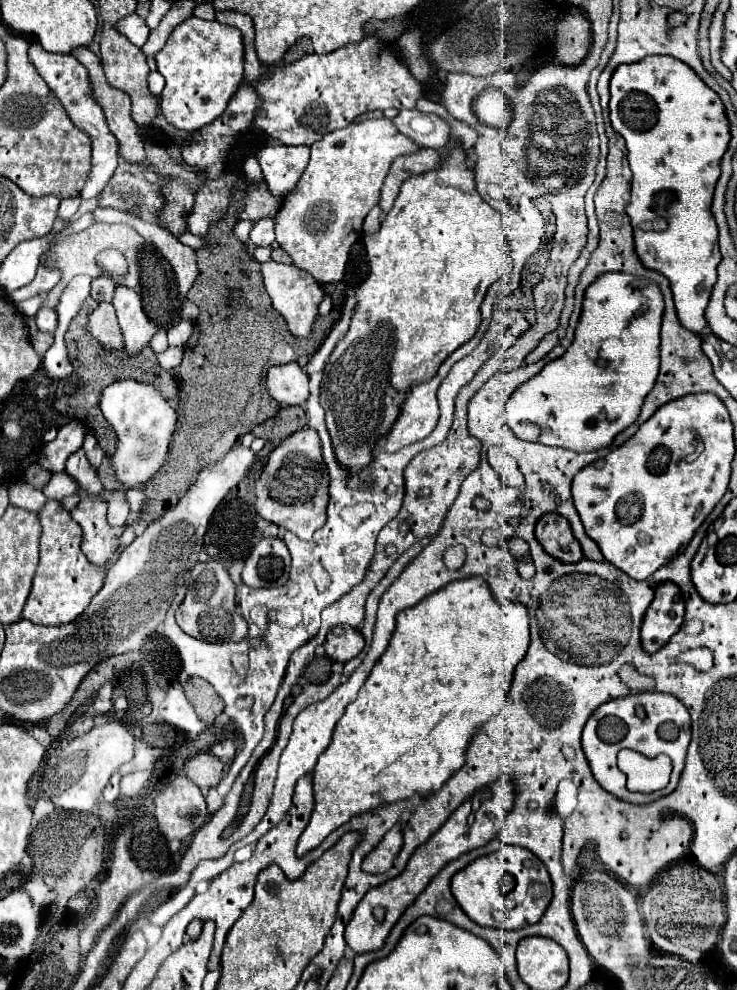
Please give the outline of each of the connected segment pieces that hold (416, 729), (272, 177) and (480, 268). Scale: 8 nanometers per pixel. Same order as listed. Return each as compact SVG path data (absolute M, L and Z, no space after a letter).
M470 576L470 578L462 578L462 580L454 580L450 584L446 584L444 588L436 590L436 594L430 594L426 596L424 600L420 600L416 606L410 606L406 610L402 610L398 616L396 616L396 628L394 628L394 634L390 638L390 644L386 648L386 652L380 656L380 662L372 668L368 680L364 682L364 686L360 688L360 694L358 698L346 706L346 712L344 716L338 720L336 728L334 728L334 736L332 736L332 742L330 746L326 748L326 752L322 754L322 758L318 758L318 764L314 768L314 798L316 798L316 806L314 806L314 812L312 812L312 818L306 826L306 830L302 832L300 840L298 840L298 848L296 848L296 854L298 856L304 856L308 850L314 850L332 830L336 830L338 826L342 826L344 822L348 822L352 816L356 814L362 814L366 810L372 810L380 804L388 804L388 802L398 802L398 800L406 800L410 796L414 796L416 792L420 796L426 796L438 788L442 788L442 784L456 772L464 766L466 758L466 748L470 744L470 738L472 734L478 730L478 726L482 726L488 718L492 718L494 714L500 712L500 708L504 706L506 702L506 696L508 696L508 690L512 686L512 676L514 676L514 668L516 664L524 658L526 650L528 650L528 644L530 644L530 632L528 632L528 612L526 612L526 606L522 602L504 602L500 604L488 582L484 578L478 578L478 576Z
M262 146L256 152L264 180L274 196L286 196L308 166L310 146Z
M456 142L452 148L450 148L450 154L448 158L440 160L440 166L432 172L426 172L426 174L416 174L416 176L410 176L402 188L400 188L400 194L392 206L392 210L386 214L386 218L382 220L382 228L380 232L376 234L366 234L364 236L364 244L366 244L366 252L368 252L368 264L370 264L370 276L358 286L356 290L356 296L358 296L358 304L356 304L356 310L352 314L352 324L350 324L350 330L346 332L346 336L338 342L338 346L334 348L326 368L324 368L324 378L322 378L322 392L320 392L320 404L324 406L326 410L326 426L328 426L328 432L330 432L330 438L332 438L332 444L334 444L334 450L336 450L336 458L344 464L344 466L350 466L354 470L354 474L364 468L372 458L370 458L370 452L372 448L378 444L378 440L382 438L382 434L386 434L390 430L390 426L394 424L398 412L400 412L400 406L406 398L406 392L410 390L410 386L414 382L426 382L430 380L440 364L446 360L446 356L450 356L456 348L460 348L464 342L468 342L480 322L482 322L482 314L480 314L480 304L486 296L486 290L490 288L492 282L496 282L500 276L504 276L506 272L512 270L512 262L510 262L510 246L506 242L506 230L502 226L502 214L498 214L492 206L488 206L478 190L476 190L476 182L474 182L474 170L472 166L468 164L468 154L466 150L462 148L460 142Z

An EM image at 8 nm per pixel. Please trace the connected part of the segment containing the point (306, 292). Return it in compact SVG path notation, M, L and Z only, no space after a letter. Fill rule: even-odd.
M264 262L262 264L262 276L264 276L264 286L266 286L266 292L270 294L272 298L272 306L276 308L276 312L280 312L286 322L288 322L288 328L294 336L308 336L310 334L310 328L312 328L312 322L318 314L318 304L324 296L324 290L322 286L304 270L292 266L292 264L280 264L280 262Z

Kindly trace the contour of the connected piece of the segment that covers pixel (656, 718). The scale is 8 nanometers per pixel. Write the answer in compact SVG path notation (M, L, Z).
M640 692L616 698L612 702L604 702L594 710L592 718L586 722L582 732L582 748L590 762L592 774L600 782L600 786L626 802L640 802L640 804L652 802L656 798L640 798L640 794L626 790L624 774L622 770L618 770L616 764L618 760L616 754L622 748L632 748L642 752L644 756L658 756L658 754L670 756L674 768L670 782L666 786L666 794L670 794L678 784L680 772L684 768L688 744L690 744L690 714L686 706L678 702L678 698L662 692Z

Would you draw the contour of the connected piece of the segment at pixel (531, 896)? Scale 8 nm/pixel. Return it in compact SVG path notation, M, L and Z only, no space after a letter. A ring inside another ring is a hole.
M504 846L498 852L480 856L452 878L452 896L460 908L480 926L524 928L542 918L552 900L552 882L548 882L546 866L530 850L520 846Z

